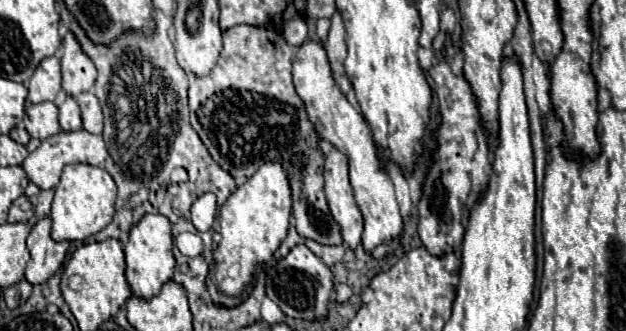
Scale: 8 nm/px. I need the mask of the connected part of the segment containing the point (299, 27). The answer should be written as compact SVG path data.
M303 20L285 22L281 30L283 30L287 42L293 44L293 46L299 46L299 44L303 44L307 40L307 24Z

